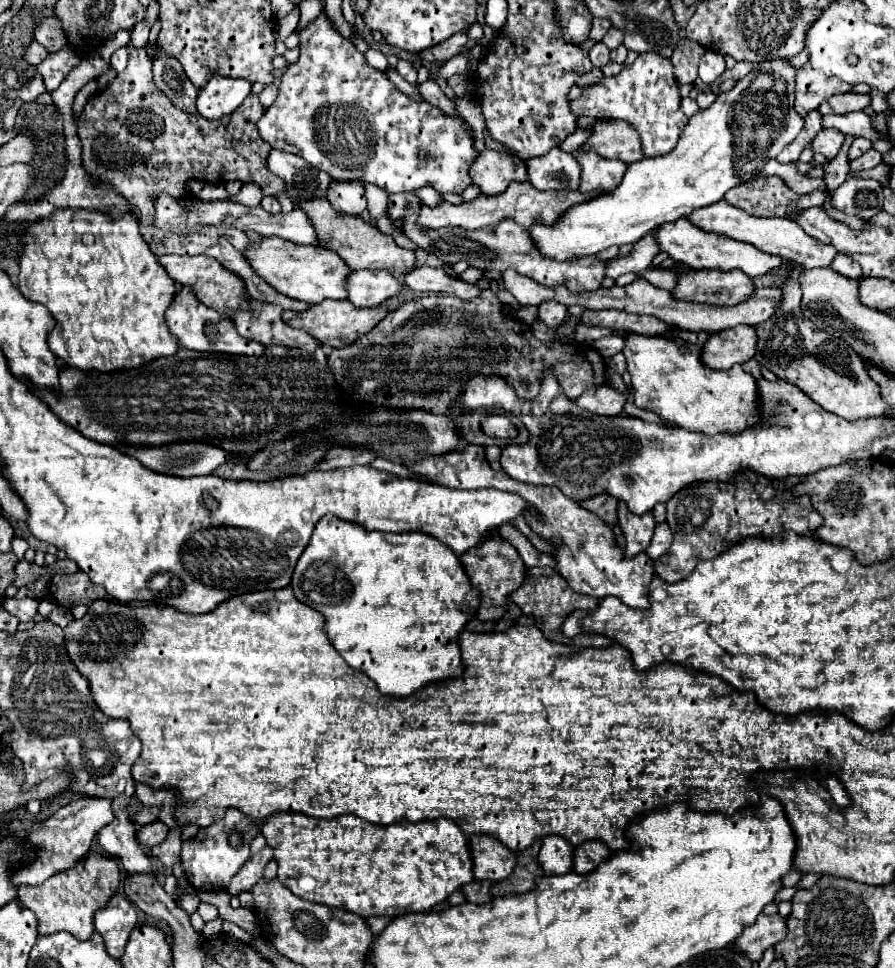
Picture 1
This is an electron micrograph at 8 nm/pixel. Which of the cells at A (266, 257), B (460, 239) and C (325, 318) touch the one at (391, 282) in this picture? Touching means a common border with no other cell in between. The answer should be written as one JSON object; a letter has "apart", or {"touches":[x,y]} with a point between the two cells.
{"A":{"touches":[346,284]},"B":"apart","C":{"touches":[361,307]}}

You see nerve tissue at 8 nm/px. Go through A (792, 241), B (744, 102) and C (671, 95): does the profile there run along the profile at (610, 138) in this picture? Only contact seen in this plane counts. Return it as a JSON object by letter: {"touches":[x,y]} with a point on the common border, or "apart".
{"A":"apart","B":{"touches":[635,161]},"C":{"touches":[630,125]}}

